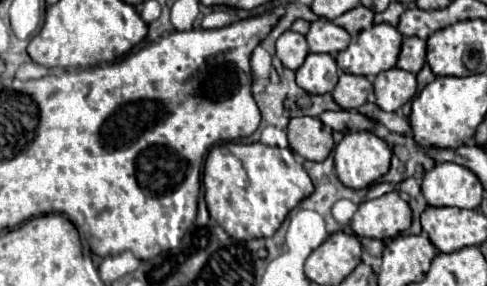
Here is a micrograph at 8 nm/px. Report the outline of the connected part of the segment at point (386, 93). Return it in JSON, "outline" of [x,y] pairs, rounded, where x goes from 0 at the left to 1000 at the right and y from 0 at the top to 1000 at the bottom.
{"outline":[[[805,234],[784,248],[768,276],[772,367],[789,388],[813,388],[854,325],[854,262]]]}

